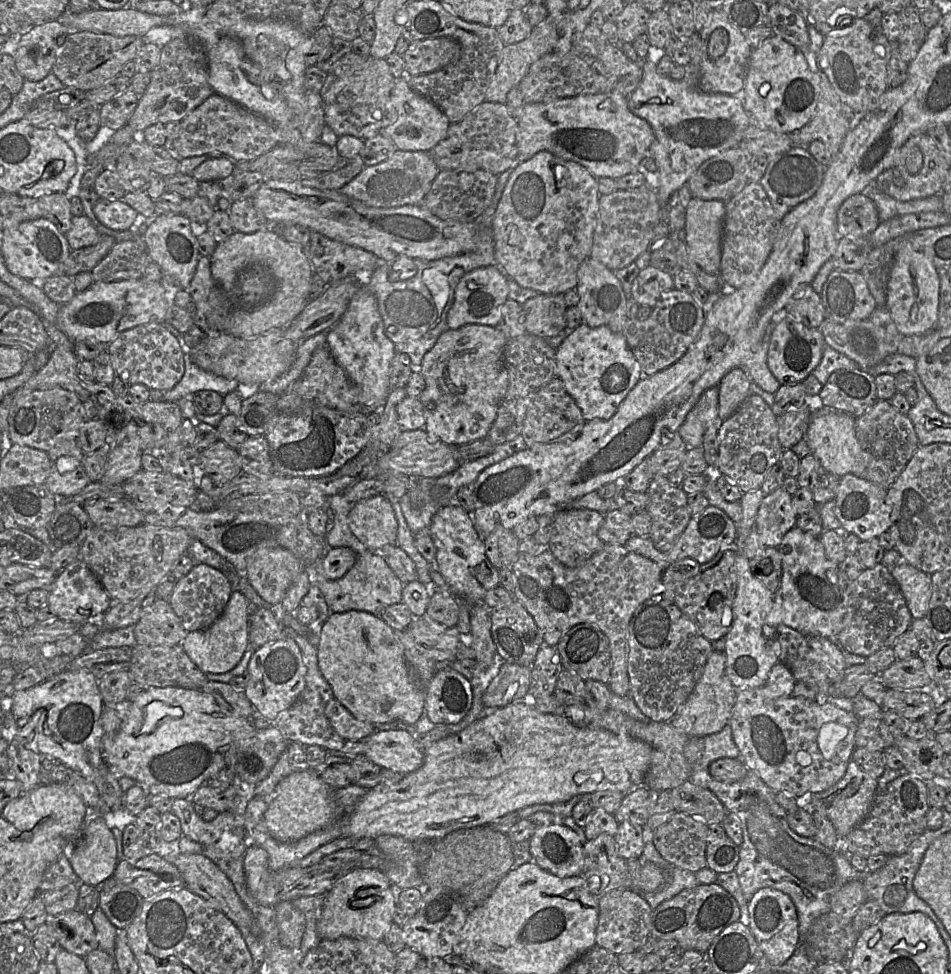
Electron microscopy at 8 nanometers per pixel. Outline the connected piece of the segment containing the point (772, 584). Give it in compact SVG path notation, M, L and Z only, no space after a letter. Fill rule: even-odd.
M765 547L750 560L753 575L773 593L778 590L782 577L782 559L777 547Z

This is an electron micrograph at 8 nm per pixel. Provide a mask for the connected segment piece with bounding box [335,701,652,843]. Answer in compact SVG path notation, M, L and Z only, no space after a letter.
M524 701L510 703L505 707L485 708L480 714L480 718L467 726L462 731L447 736L432 743L424 749L424 762L419 769L414 772L404 774L403 778L394 784L381 784L367 790L366 794L356 803L353 811L349 815L340 815L337 822L344 816L344 835L356 839L372 838L381 835L400 836L414 843L417 841L436 841L444 838L450 833L461 829L469 829L478 826L486 826L509 813L517 812L522 808L536 804L551 804L566 802L580 794L593 794L597 791L612 790L620 793L627 793L635 787L644 786L645 776L650 765L652 747L650 744L632 736L632 725L640 723L647 725L649 722L641 722L628 716L627 714L608 709L593 716L593 720L586 726L577 726L570 722L565 715L555 715L543 713L536 709L534 705L529 705Z

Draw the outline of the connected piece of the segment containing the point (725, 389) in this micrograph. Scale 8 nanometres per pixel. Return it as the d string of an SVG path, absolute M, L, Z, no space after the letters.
M735 367L724 375L718 384L718 416L725 420L730 417L749 395L750 377L742 367Z

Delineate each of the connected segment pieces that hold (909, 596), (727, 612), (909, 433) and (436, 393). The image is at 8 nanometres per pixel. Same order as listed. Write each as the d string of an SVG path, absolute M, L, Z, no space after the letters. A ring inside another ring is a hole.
M899 563L890 572L905 597L913 619L926 616L932 594L931 575L908 563Z
M735 547L719 552L711 561L700 566L700 572L683 584L668 584L663 597L674 602L699 629L714 642L725 635L733 624L733 605L737 591Z
M878 399L864 415L856 419L855 431L864 454L864 471L859 477L888 490L920 447L912 421L908 414L896 410L890 401Z
M467 324L457 329L448 328L439 336L423 357L420 367L425 388L418 399L423 404L426 420L424 430L430 440L460 446L487 436L508 387L508 374L503 359L506 342L507 338L496 326L481 324Z

